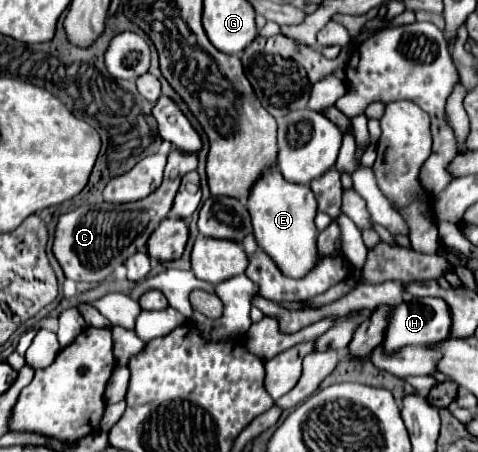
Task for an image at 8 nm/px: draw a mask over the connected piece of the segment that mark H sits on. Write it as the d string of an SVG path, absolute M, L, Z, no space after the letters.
M412 298L412 300L404 300L402 304L398 304L392 310L382 344L384 344L386 352L394 352L408 344L420 344L420 346L438 344L450 336L450 328L452 328L452 316L450 316L450 308L448 308L446 300L442 300L442 298Z

